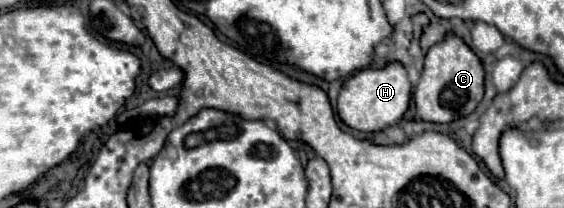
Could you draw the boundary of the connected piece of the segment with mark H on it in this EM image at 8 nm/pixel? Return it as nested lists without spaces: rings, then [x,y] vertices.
[[[394,60],[378,70],[366,68],[366,70],[352,74],[342,84],[336,110],[338,110],[338,116],[342,118],[342,122],[348,124],[350,128],[356,128],[362,132],[376,132],[376,130],[396,124],[404,116],[404,112],[408,110],[408,104],[410,104],[410,90],[412,90],[412,86],[410,86],[406,68]]]

